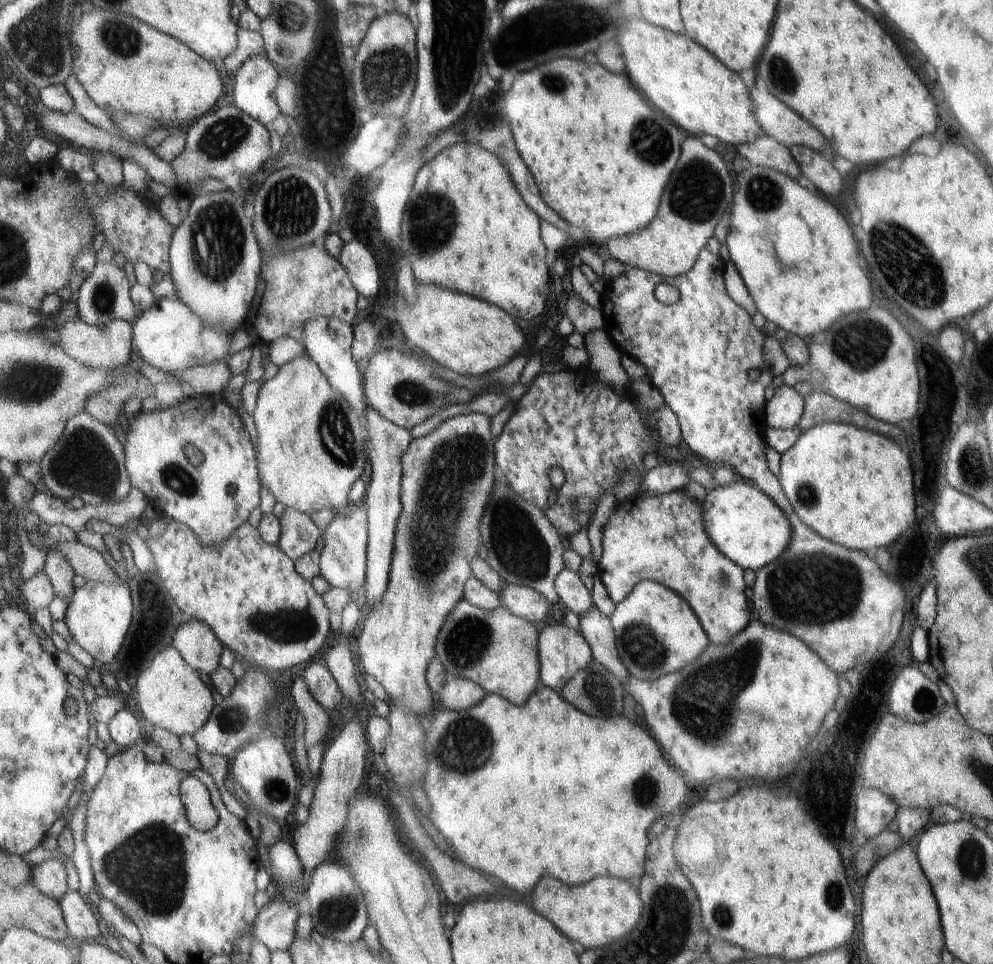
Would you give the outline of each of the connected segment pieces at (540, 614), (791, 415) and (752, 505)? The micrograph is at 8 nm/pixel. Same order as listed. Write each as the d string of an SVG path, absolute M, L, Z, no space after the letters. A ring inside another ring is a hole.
M507 584L501 595L503 604L511 609L516 616L524 617L536 624L546 622L552 612L551 600L534 588Z
M781 385L774 396L766 401L764 420L767 427L780 430L796 428L804 412L804 397L793 387Z
M732 481L729 485L708 490L703 502L703 519L708 536L740 568L757 571L776 560L792 540L792 526L764 491L746 481Z

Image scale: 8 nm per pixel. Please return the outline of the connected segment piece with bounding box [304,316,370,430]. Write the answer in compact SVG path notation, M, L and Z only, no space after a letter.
M316 316L304 326L304 344L310 356L320 364L324 372L327 373L328 380L336 388L336 392L342 392L356 408L360 414L360 420L367 430L370 422L368 420L368 400L367 389L364 388L365 375L362 365L355 358L355 328L354 326L338 316Z

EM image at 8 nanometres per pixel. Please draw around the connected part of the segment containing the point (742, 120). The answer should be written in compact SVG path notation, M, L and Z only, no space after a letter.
M624 17L624 24L620 28L620 36L617 36L617 40L626 56L628 74L632 76L632 80L636 80L638 88L644 90L646 96L661 111L667 112L668 116L672 116L672 120L676 120L691 135L711 134L719 141L733 146L748 144L764 136L763 126L759 124L755 105L752 104L751 92L742 82L742 78L738 73L732 72L713 53L708 52L699 41L695 41L688 34L682 36L670 32L667 28L660 28L648 22L646 18L631 17Z

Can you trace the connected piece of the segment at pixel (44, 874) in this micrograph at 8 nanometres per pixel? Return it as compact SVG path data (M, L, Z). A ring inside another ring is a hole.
M55 858L33 866L33 882L42 892L56 897L59 901L70 892L68 870Z

